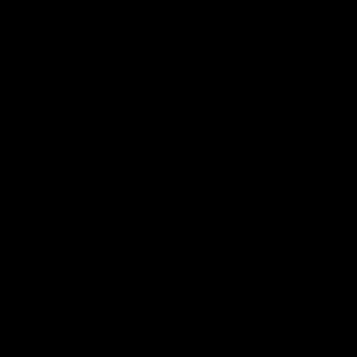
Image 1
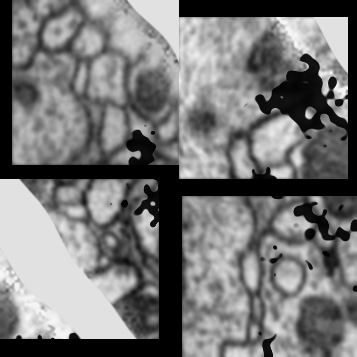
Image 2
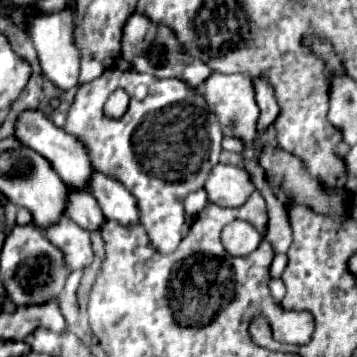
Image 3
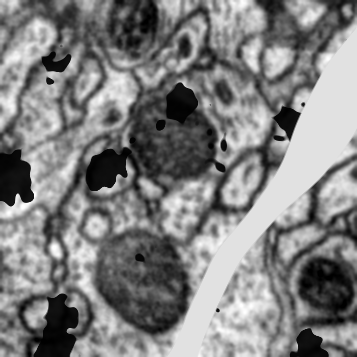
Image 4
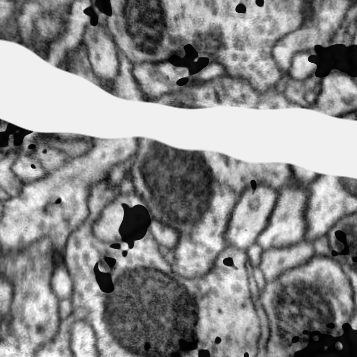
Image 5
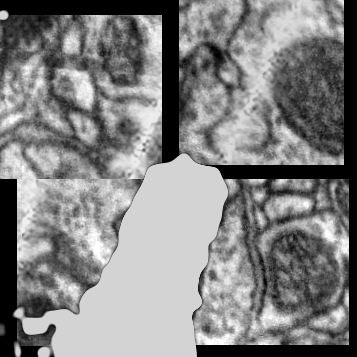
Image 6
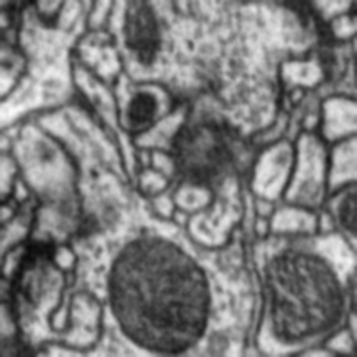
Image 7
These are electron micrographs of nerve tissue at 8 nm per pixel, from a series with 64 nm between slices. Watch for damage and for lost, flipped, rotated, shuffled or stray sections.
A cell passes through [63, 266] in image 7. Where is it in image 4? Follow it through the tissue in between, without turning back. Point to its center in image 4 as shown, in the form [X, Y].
[57, 249]

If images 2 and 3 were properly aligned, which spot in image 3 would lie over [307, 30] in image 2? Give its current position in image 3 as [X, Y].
[186, 0]

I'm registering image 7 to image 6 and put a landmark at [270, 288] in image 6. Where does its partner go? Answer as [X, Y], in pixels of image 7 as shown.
[275, 307]

